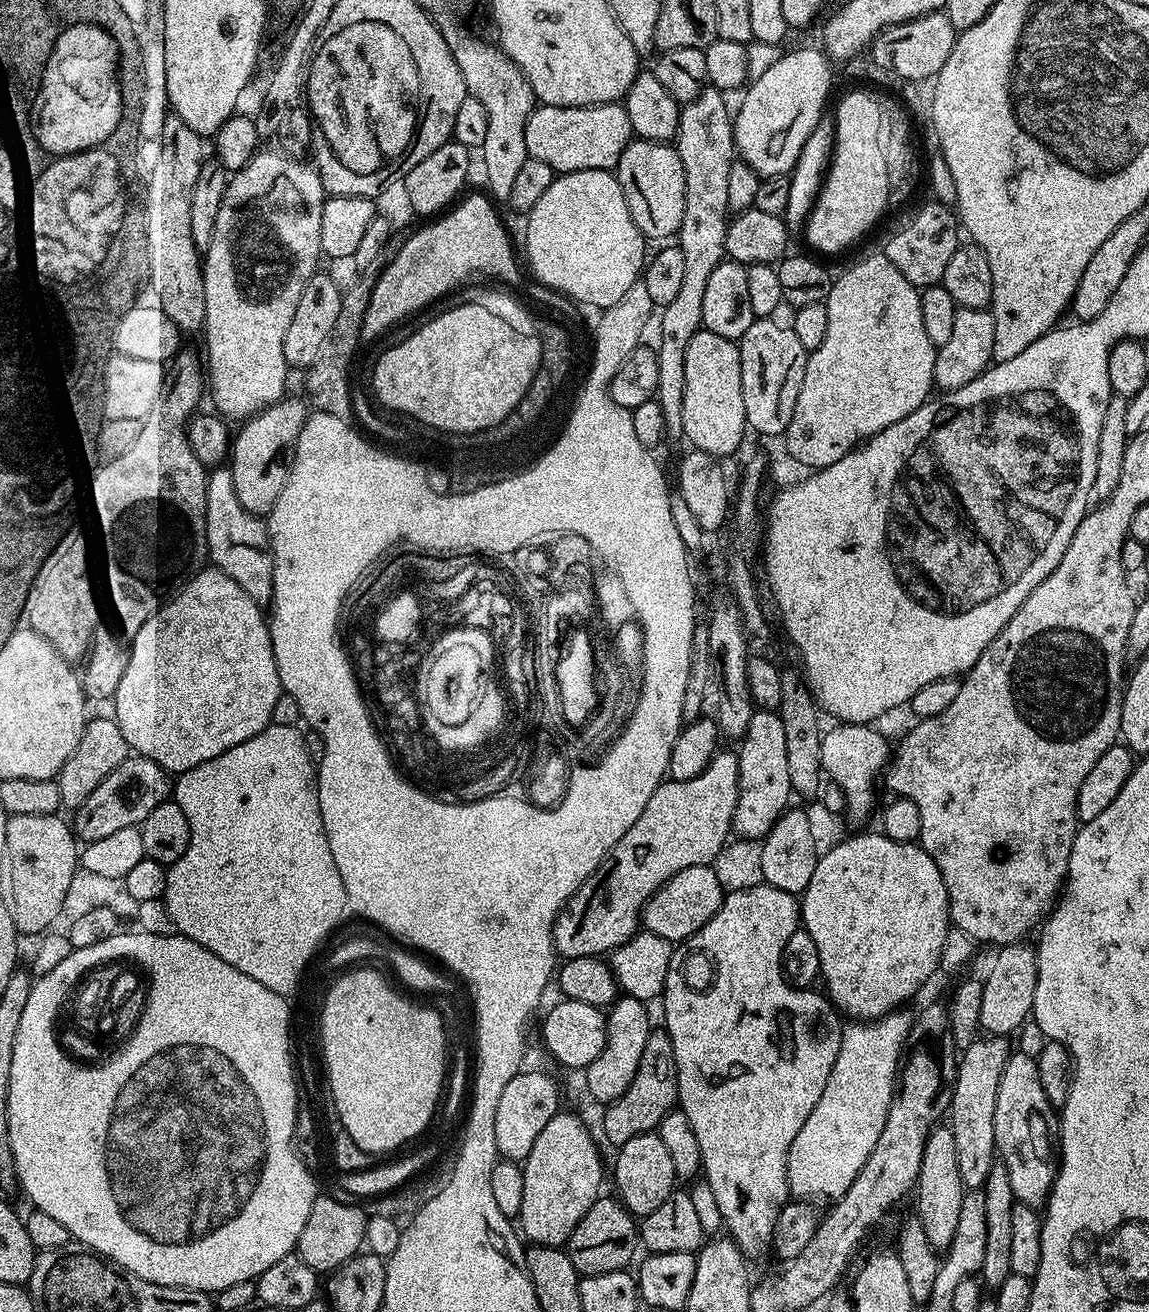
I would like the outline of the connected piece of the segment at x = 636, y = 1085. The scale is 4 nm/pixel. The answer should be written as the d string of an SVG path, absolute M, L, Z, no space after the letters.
M653 1030L646 1038L646 1047L642 1050L642 1062L634 1074L634 1082L616 1100L607 1105L602 1117L609 1145L619 1146L638 1138L638 1134L657 1131L668 1112L677 1107L678 1078L674 1062L674 1046L667 1032Z

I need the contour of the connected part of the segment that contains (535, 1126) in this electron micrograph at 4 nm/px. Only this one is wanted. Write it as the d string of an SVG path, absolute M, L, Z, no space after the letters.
M521 1070L506 1082L502 1099L498 1102L498 1114L494 1118L494 1139L498 1142L500 1156L505 1160L522 1162L534 1150L534 1141L550 1118L554 1118L560 1104L560 1092L556 1084L544 1072Z

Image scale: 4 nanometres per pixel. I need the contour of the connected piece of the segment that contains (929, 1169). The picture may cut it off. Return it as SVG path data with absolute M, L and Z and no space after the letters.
M937 1126L926 1138L926 1146L922 1150L922 1166L914 1185L914 1215L922 1222L922 1230L926 1232L932 1249L946 1250L950 1246L954 1230L958 1230L958 1214L962 1214L965 1191L962 1174L958 1174L958 1150L954 1146L952 1129Z

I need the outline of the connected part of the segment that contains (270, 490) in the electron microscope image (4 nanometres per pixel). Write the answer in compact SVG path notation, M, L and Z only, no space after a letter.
M285 398L247 417L242 424L244 429L237 436L235 433L230 450L234 492L250 514L264 518L274 510L274 502L278 502L278 494L282 494L282 486L288 481L292 455L296 452L298 434L302 434L308 411L303 399Z

